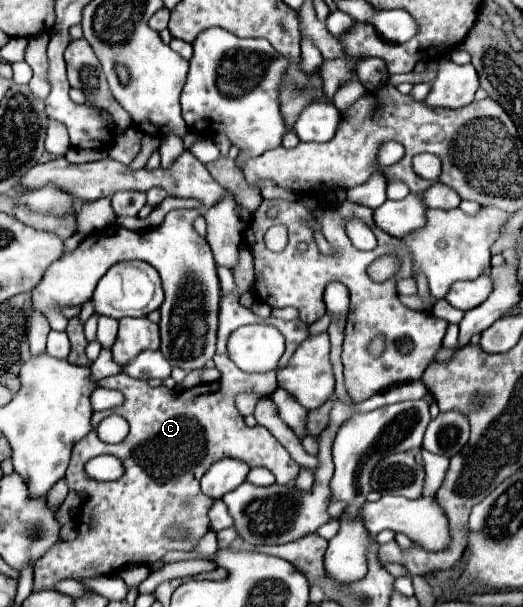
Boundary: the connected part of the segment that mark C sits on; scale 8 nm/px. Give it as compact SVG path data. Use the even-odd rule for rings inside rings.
M248 249L239 251L239 261L234 273L236 279L236 295L234 297L222 297L220 303L220 327L218 327L218 345L216 345L216 355L214 355L214 363L216 369L220 371L220 379L212 381L212 383L202 383L196 385L192 389L180 391L178 395L170 393L170 389L166 385L160 387L148 387L146 381L138 381L138 379L130 379L124 373L106 377L98 381L98 387L102 389L114 389L120 391L124 395L124 403L120 407L114 409L106 409L100 413L92 415L92 427L96 427L104 417L116 413L120 417L124 417L130 423L130 433L126 435L126 439L122 443L116 445L108 445L104 441L98 439L96 431L90 431L84 439L80 439L74 447L72 447L72 457L70 457L70 465L66 471L66 481L68 487L74 491L84 491L86 493L86 501L82 503L74 523L76 523L76 531L78 537L76 541L60 541L56 543L56 547L52 547L46 557L42 557L40 561L36 561L34 565L34 591L44 591L44 589L54 589L54 585L62 579L92 579L92 577L108 577L114 575L120 567L124 567L126 563L138 563L138 565L152 565L156 563L166 551L178 549L178 551L192 551L196 549L198 541L204 537L204 533L210 531L210 523L208 523L208 511L214 505L214 499L206 497L200 491L200 479L202 475L208 471L208 467L224 457L230 459L240 459L250 467L266 467L274 473L276 483L290 483L290 479L294 479L300 471L300 467L292 461L292 457L288 455L288 451L270 435L268 429L250 429L244 423L244 417L238 413L234 399L240 393L256 393L262 397L268 397L276 391L276 373L244 373L240 369L236 369L236 365L232 365L232 361L226 355L226 341L228 335L238 329L240 325L246 323L258 323L262 321L258 315L254 315L250 309L242 307L238 303L238 297L244 293L244 289L250 289L254 283L254 264L253 256ZM98 455L114 455L120 457L122 465L124 465L124 475L116 481L96 481L92 477L86 475L84 465ZM168 525L182 525L190 531L188 541L168 541L164 531Z

